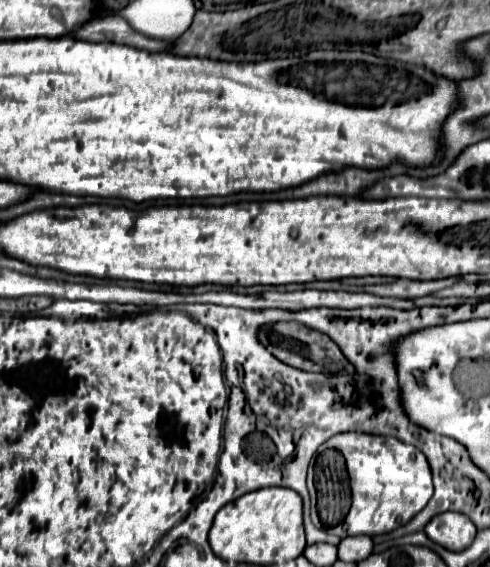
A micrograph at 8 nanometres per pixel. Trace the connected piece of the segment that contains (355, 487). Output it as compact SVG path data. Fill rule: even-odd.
M346 432L336 434L320 446L320 452L336 450L344 458L344 470L350 486L350 506L342 510L342 492L332 490L322 512L322 526L328 534L346 536L376 536L408 524L432 498L432 472L426 456L414 446L392 436Z

